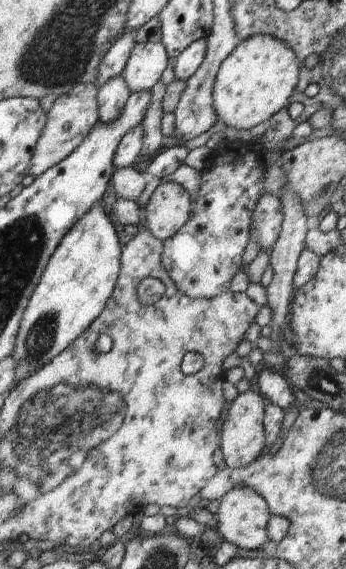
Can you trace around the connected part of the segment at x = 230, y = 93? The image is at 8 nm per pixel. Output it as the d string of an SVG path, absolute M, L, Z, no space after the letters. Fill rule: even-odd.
M270 36L243 40L220 66L212 92L216 117L235 129L254 129L286 106L298 85L299 67L293 51Z

